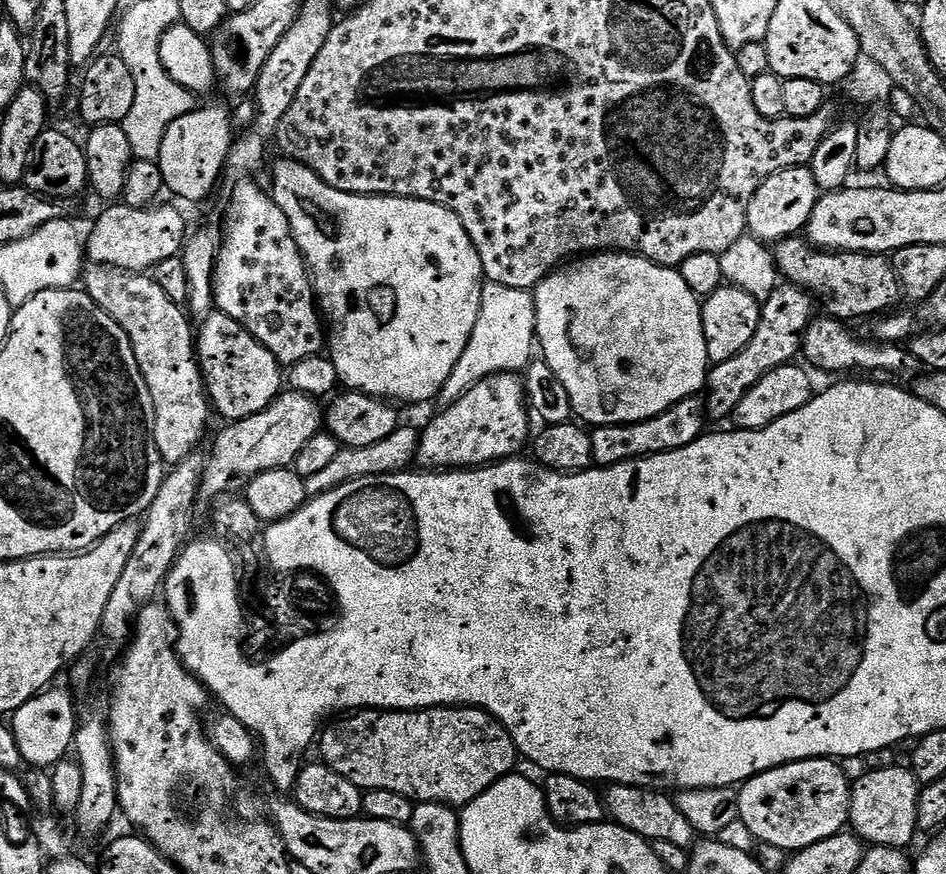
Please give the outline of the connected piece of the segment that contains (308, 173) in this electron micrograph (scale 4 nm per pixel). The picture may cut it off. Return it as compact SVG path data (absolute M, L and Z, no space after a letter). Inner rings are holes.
M280 158L272 168L270 195L286 214L294 238L300 247L300 253L308 263L308 273L312 275L312 287L316 290L320 311L326 321L326 352L334 362L334 370L338 370L341 385L345 389L375 396L385 402L395 402L397 405L435 401L446 378L450 378L454 366L458 366L470 342L470 334L474 334L474 322L478 322L478 314L482 306L482 290L486 283L482 258L478 258L478 250L474 250L474 242L470 242L470 234L466 234L458 214L454 214L446 206L438 206L434 202L425 200L401 196L359 196L353 192L334 190L334 186L326 186L326 182L322 182L322 178L314 174L314 170L310 170L298 160L287 158Z

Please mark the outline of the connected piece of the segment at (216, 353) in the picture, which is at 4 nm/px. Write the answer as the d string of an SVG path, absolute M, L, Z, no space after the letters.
M213 310L201 324L196 351L211 407L215 411L217 408L228 422L265 412L282 391L282 365L234 318Z

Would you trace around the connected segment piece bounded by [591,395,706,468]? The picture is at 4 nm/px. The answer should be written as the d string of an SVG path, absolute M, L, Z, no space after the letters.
M694 395L670 406L670 410L649 420L633 424L605 424L593 427L591 429L594 446L592 463L601 468L609 468L627 460L640 460L644 456L682 450L682 446L690 446L690 442L705 435L704 424L706 425L705 401L699 395Z

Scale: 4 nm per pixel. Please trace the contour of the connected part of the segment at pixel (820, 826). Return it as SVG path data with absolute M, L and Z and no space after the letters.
M835 759L795 760L793 764L783 764L768 772L751 776L739 785L739 821L757 839L759 843L776 846L787 852L800 851L810 845L816 845L826 838L837 836L845 831L848 824L848 801L850 783L843 776L839 763Z

